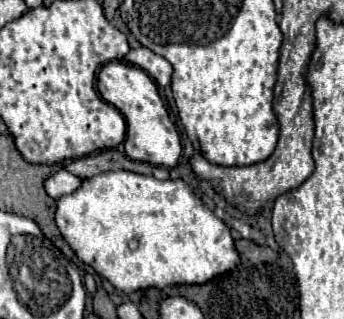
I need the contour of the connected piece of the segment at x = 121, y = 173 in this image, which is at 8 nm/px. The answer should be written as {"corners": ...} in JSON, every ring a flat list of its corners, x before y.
{"corners":[[108,170,84,178,80,188,56,200,56,226,76,256,104,276,116,290,166,288,172,284,204,284,236,266,238,252,228,226,202,204,182,180,156,180,128,170]]}

